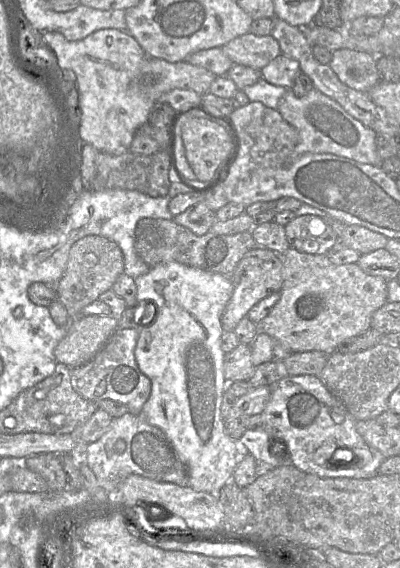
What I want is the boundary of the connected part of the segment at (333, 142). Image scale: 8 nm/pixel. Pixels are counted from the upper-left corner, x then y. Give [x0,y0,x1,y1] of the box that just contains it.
[278,88,382,167]

